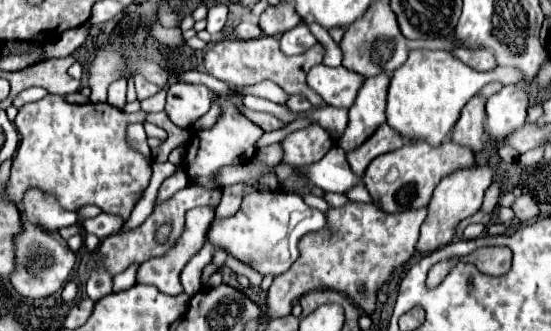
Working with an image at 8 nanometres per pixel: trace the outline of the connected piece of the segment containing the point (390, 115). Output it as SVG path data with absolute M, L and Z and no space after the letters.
M415 49L409 53L409 59L397 67L397 71L391 73L391 81L389 81L389 93L387 93L387 123L399 131L401 135L413 137L413 139L425 139L429 145L439 145L447 131L457 123L459 119L459 111L463 109L463 105L481 91L481 87L485 87L491 81L501 81L503 85L509 83L521 83L523 75L521 71L517 71L515 67L497 67L493 71L487 73L479 73L473 71L471 67L467 67L463 61L459 61L453 53L449 51L431 51L431 49Z

